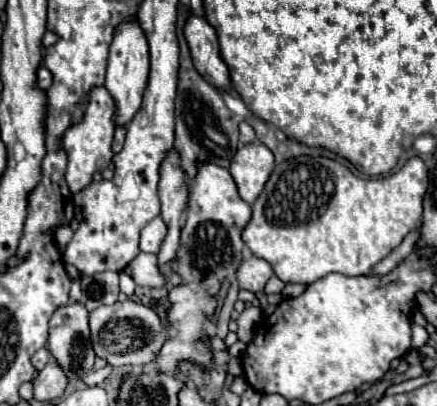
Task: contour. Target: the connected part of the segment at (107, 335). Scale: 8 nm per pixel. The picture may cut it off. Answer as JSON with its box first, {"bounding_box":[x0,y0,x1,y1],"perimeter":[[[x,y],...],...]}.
{"bounding_box":[90,299,168,367],"perimeter":[[[122,299],[110,307],[98,307],[90,313],[90,331],[92,345],[98,357],[102,357],[112,367],[118,365],[136,365],[142,367],[154,359],[162,343],[168,337],[168,327],[152,309],[132,301]]]}

